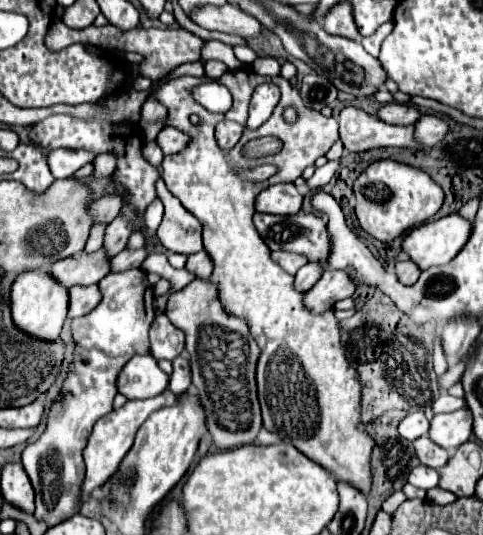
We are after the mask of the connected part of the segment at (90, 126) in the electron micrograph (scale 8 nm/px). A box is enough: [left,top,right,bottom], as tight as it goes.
[28,115,160,231]

